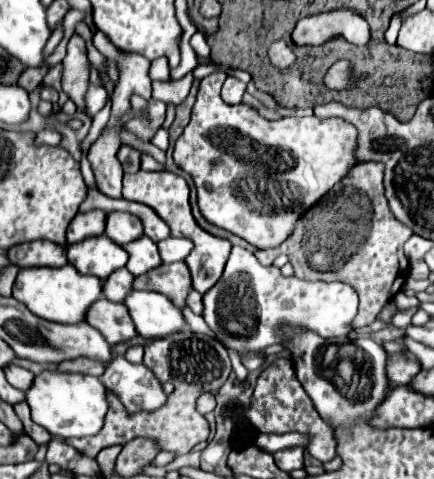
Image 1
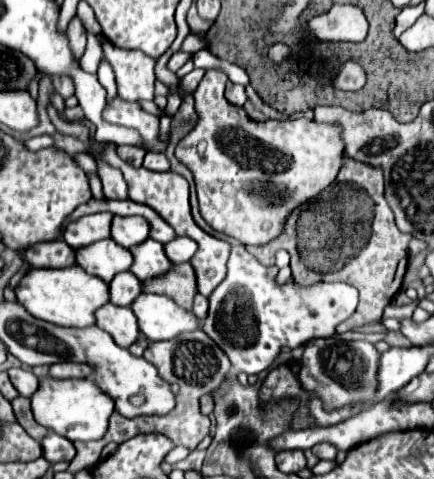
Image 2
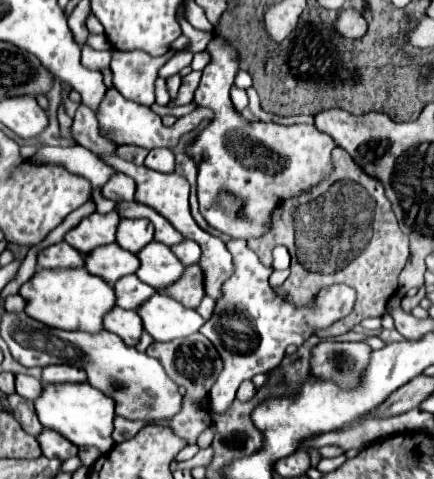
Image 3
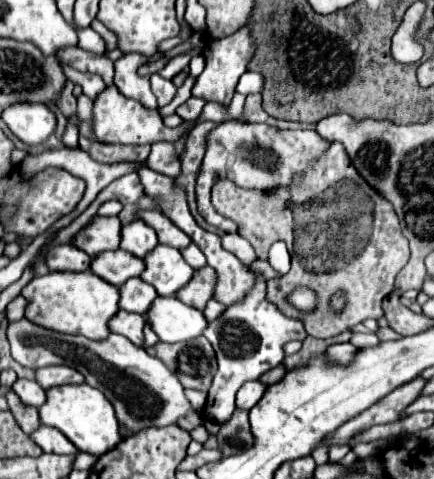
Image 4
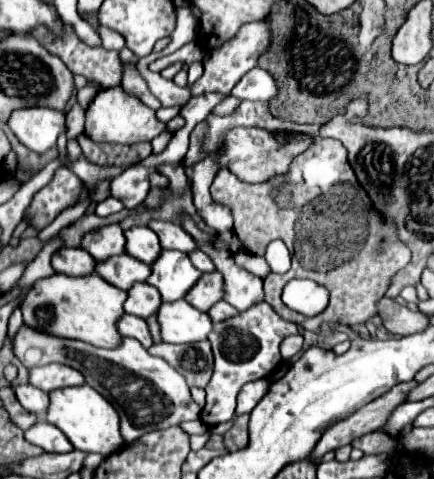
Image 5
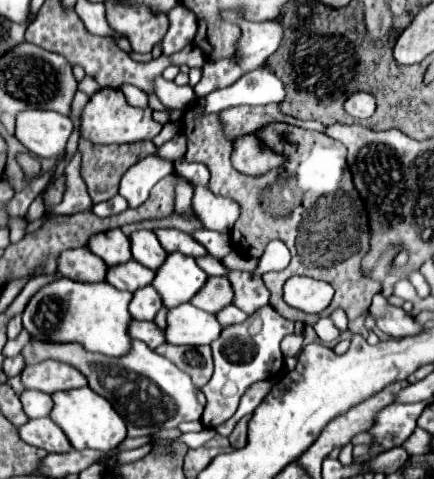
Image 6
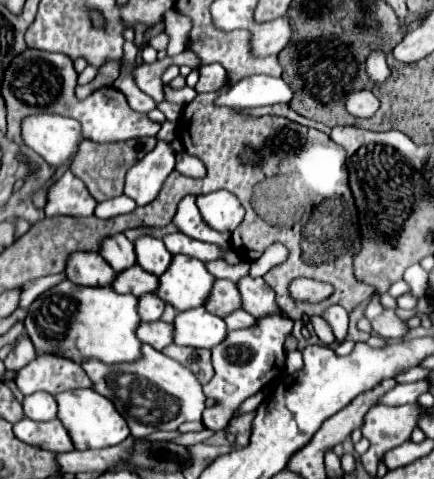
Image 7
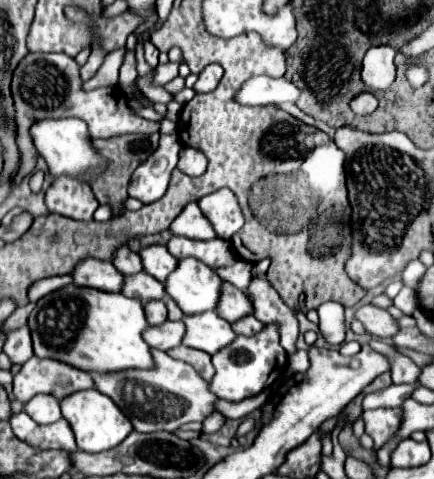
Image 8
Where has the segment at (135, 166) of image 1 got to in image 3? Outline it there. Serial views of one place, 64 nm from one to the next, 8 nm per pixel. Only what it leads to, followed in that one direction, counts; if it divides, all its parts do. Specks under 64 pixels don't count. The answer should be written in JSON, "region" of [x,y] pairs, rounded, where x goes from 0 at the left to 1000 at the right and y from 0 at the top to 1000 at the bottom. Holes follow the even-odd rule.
{"region":[[[272,305],[267,326],[286,330],[286,334],[300,334],[300,338],[313,338],[313,342],[327,342],[332,330],[341,326],[341,313],[336,309],[313,309],[313,305]]]}

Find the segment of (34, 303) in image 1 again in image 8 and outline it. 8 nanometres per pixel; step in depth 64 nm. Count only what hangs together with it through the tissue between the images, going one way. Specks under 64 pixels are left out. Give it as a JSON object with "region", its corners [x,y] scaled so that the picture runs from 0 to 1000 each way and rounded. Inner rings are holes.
{"region":[[[161,593],[101,618],[74,647],[65,681],[88,747],[120,747],[194,777],[230,781],[355,768],[346,722],[327,706],[341,668],[327,630],[313,622]]]}

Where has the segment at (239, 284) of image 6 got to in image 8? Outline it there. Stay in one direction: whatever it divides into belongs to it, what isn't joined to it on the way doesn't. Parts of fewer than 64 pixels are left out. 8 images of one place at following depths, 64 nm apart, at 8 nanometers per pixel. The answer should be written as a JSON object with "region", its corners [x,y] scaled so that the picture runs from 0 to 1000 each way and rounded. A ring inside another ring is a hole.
{"region":[[[581,585],[571,614],[585,635],[585,660],[608,676],[636,676],[645,697],[645,718],[664,743],[682,735],[682,710],[691,701],[691,676],[682,651],[645,622],[645,614],[622,597],[618,585]]]}

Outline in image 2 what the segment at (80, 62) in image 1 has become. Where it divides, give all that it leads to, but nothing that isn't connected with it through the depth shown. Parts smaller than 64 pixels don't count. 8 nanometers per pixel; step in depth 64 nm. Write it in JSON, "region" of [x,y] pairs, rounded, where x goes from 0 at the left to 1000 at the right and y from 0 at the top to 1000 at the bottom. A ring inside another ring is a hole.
{"region":[[[171,33],[166,42],[161,42],[161,50],[157,50],[157,79],[161,79],[161,100],[166,100],[166,109],[171,109],[171,117],[175,121],[184,121],[189,117],[189,109],[194,109],[194,100],[198,100],[198,63],[194,63],[194,54],[189,54],[189,46],[180,42],[180,33]]]}

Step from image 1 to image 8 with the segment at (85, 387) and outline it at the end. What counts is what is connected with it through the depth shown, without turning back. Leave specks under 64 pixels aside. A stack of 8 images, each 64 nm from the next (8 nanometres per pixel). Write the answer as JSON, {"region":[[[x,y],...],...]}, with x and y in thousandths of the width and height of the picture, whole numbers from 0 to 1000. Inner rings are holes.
{"region":[[[221,810],[161,823],[138,839],[138,848],[143,848],[143,868],[161,881],[171,898],[180,935],[194,944],[240,944],[249,935],[267,935],[267,927],[276,927],[309,898],[300,877],[286,868],[286,860],[276,860],[276,852]]]}

